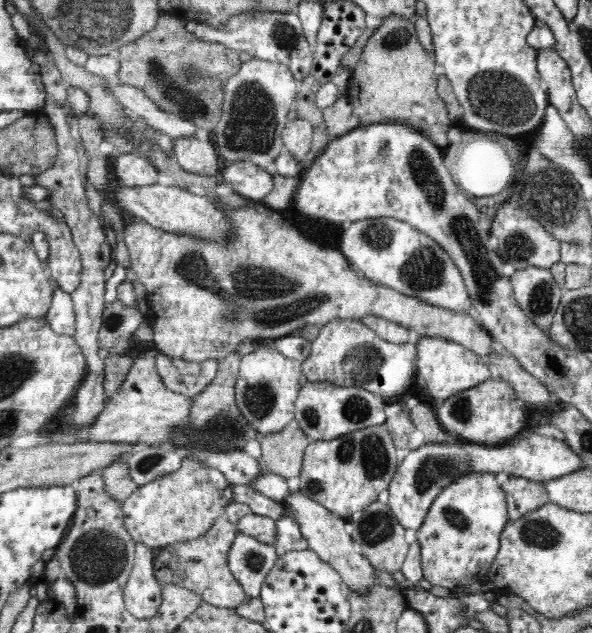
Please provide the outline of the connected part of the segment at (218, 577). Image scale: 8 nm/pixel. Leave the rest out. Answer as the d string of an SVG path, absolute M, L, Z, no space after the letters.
M226 516L216 518L210 530L200 538L188 542L176 542L162 547L160 554L153 558L153 574L160 586L174 583L191 590L206 599L208 603L221 607L242 606L248 599L240 582L228 567L228 550L234 544L237 529Z

